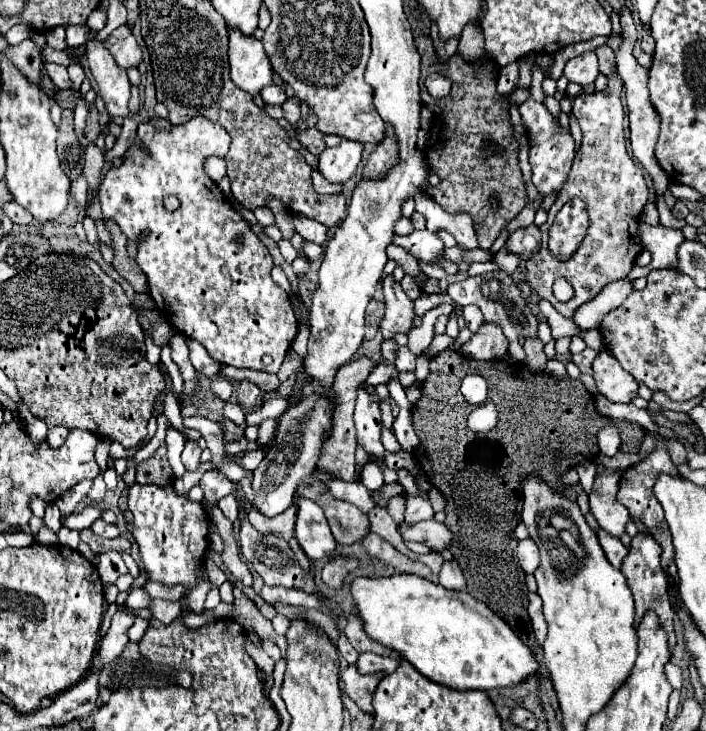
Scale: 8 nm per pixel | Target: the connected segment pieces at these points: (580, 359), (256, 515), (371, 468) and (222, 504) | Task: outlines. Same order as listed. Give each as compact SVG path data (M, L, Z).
M587 347L583 353L577 353L577 355L573 355L571 359L573 359L573 363L581 369L583 375L591 375L591 363L593 363L595 357L597 357L597 351L593 351L593 349Z
M291 505L287 511L279 513L277 517L265 517L261 515L257 509L251 509L249 511L249 523L261 531L263 535L277 535L279 539L285 539L285 541L291 541L293 539L293 523L297 519L297 507Z
M367 463L363 467L363 471L361 471L361 483L365 487L377 487L377 489L383 485L383 475L381 475L377 463Z
M227 495L225 499L221 499L221 501L219 501L219 509L221 509L231 521L237 519L237 501L235 501L233 495Z

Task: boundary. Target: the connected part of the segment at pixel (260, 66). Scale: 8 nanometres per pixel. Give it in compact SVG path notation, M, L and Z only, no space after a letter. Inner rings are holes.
M233 29L229 31L229 65L233 83L251 97L257 97L261 87L273 83L273 67L261 41Z

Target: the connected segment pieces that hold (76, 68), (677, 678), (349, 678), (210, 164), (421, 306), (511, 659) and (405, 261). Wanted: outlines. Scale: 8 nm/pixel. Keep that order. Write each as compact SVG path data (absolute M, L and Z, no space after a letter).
M71 63L67 69L69 69L69 77L71 77L71 81L73 81L73 91L79 91L81 81L85 79L85 71L83 71L83 67L81 67L79 63Z
M668 662L664 667L664 672L673 689L680 690L683 684L681 669L674 663Z
M347 665L341 671L341 683L343 683L343 691L365 711L365 713L373 713L373 705L371 705L371 697L379 685L379 681L385 677L385 673L373 673L373 675L361 675L357 671L355 665Z
M219 157L207 159L205 171L207 171L207 175L209 175L215 183L219 183L219 181L225 177L225 159L219 159Z
M421 293L421 295L414 301L414 313L416 316L423 317L423 315L433 307L449 303L454 304L454 301L447 295L447 293L440 294L427 294Z
M403 573L391 577L357 577L351 583L351 595L361 613L365 633L373 641L397 651L401 659L409 661L421 675L435 683L459 691L491 691L519 683L537 671L537 663L529 647L521 643L517 633L513 633L501 617L493 615L485 603L477 601L467 591L449 591L429 579Z
M389 245L389 247L387 247L387 255L389 255L389 259L393 259L397 265L401 265L407 275L411 275L411 277L423 275L423 271L419 269L419 261L417 261L409 251L405 251L403 247Z

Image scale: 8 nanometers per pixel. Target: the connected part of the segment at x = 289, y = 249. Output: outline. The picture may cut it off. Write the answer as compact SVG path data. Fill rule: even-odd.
M281 239L277 244L287 263L291 264L298 257L296 249L289 240Z

